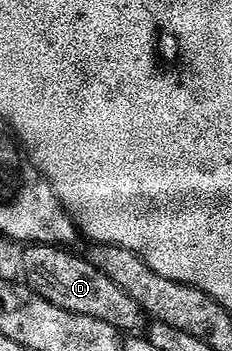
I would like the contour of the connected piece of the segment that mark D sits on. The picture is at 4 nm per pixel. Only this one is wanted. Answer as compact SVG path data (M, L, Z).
M29 245L24 251L25 256L21 259L21 267L25 270L23 279L32 291L39 293L39 297L51 301L51 305L59 305L59 309L67 309L67 313L105 321L122 333L136 332L133 330L137 327L137 318L143 315L141 306L135 297L123 293L123 289L119 289L119 285L88 258L80 259L72 255L72 250L48 245Z

